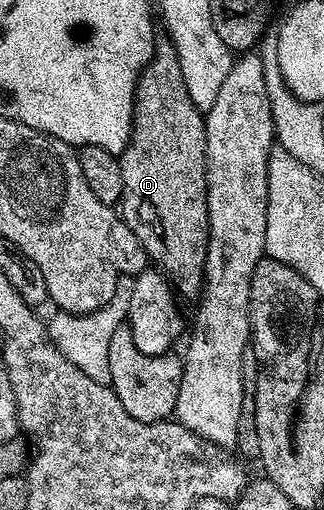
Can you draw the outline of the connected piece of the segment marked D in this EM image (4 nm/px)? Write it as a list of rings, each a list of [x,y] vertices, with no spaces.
[[[159,42],[155,45],[155,53],[148,64],[143,65],[143,72],[139,76],[139,84],[135,88],[135,117],[131,123],[131,143],[127,149],[119,156],[119,165],[121,166],[121,178],[123,179],[123,198],[121,209],[122,223],[137,234],[137,242],[145,246],[148,261],[158,271],[167,277],[172,289],[180,297],[194,301],[203,291],[203,267],[207,261],[207,247],[209,246],[209,206],[207,205],[207,121],[204,113],[194,105],[193,100],[186,90],[185,79],[181,74],[181,65],[178,61],[178,55],[171,42]]]

